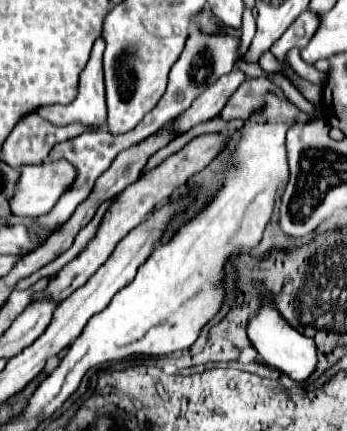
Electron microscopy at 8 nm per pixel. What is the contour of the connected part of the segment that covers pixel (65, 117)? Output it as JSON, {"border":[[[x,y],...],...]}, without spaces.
{"border":[[[99,36],[93,44],[91,58],[79,76],[79,90],[69,104],[51,104],[38,109],[40,116],[57,126],[83,122],[87,126],[105,126],[105,84],[103,84],[103,50],[105,40]]]}

